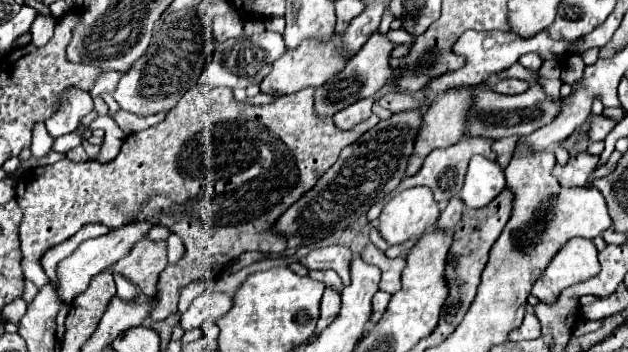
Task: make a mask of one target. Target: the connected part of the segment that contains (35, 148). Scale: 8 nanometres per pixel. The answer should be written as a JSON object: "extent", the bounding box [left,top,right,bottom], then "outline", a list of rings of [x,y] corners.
{"extent":[32,123,52,157],"outline":[[[36,123],[32,131],[32,155],[34,157],[44,157],[52,150],[52,137],[46,133],[44,123]]]}

